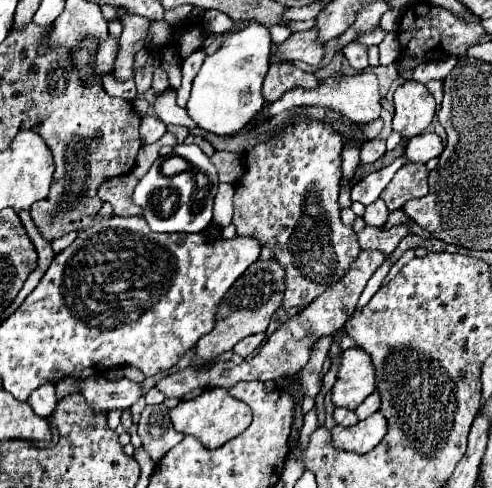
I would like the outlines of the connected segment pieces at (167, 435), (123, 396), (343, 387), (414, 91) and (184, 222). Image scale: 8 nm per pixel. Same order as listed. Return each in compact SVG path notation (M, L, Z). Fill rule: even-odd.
M164 404L146 406L138 420L138 436L142 438L142 448L154 462L158 462L184 438L184 434L172 428L168 412L170 410Z
M102 376L88 378L82 382L82 396L86 398L92 412L112 412L112 410L128 410L140 396L140 384L132 380L106 380Z
M360 348L342 350L338 358L338 378L332 386L332 404L356 410L356 406L374 392L374 366Z
M408 80L394 92L394 108L392 128L400 132L402 138L412 138L422 134L432 122L436 102L424 84Z
M178 144L176 156L182 156L190 166L188 170L174 174L170 178L160 174L162 156L152 164L152 168L138 180L132 202L144 210L144 218L152 232L200 232L212 220L212 204L218 188L216 168L210 158L196 144Z

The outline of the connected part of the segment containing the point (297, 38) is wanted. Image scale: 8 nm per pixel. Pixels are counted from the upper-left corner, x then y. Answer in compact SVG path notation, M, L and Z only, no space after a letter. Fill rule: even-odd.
M306 30L306 32L296 32L288 40L278 44L270 60L272 62L304 60L306 64L318 66L318 62L322 60L322 54L324 50L322 50L322 44L316 40L316 30Z

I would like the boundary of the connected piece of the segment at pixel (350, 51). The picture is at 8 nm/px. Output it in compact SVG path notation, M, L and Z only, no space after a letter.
M352 42L352 44L348 44L342 52L344 52L346 60L350 62L350 66L352 66L354 70L366 70L366 68L368 68L368 56L366 56L366 50L368 50L366 44Z

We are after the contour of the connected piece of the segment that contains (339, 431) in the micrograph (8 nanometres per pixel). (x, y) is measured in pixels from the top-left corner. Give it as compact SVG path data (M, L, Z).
M374 412L370 418L360 420L354 426L348 428L334 426L330 430L330 444L346 452L366 454L382 440L384 434L386 434L386 420L380 412Z

